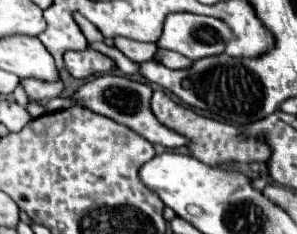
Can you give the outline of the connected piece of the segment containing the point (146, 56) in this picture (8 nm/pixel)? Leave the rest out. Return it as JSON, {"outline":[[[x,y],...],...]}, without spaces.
{"outline":[[[117,38],[115,46],[131,60],[135,62],[149,62],[153,60],[155,52],[157,52],[157,44],[143,44],[143,42],[133,42],[133,40],[125,40],[125,38]]]}

